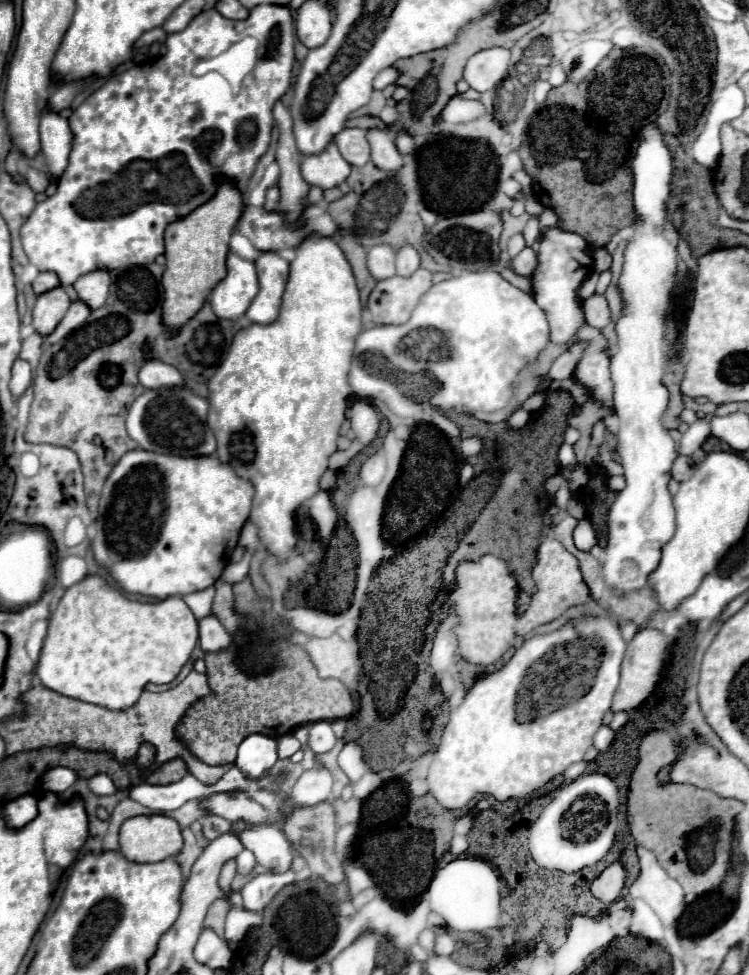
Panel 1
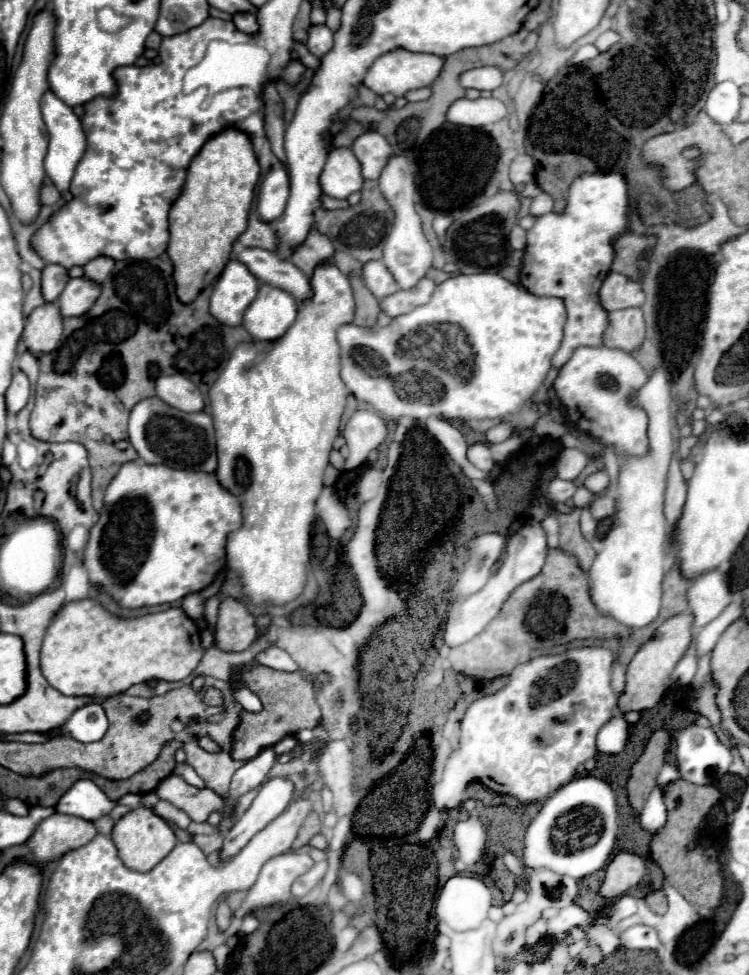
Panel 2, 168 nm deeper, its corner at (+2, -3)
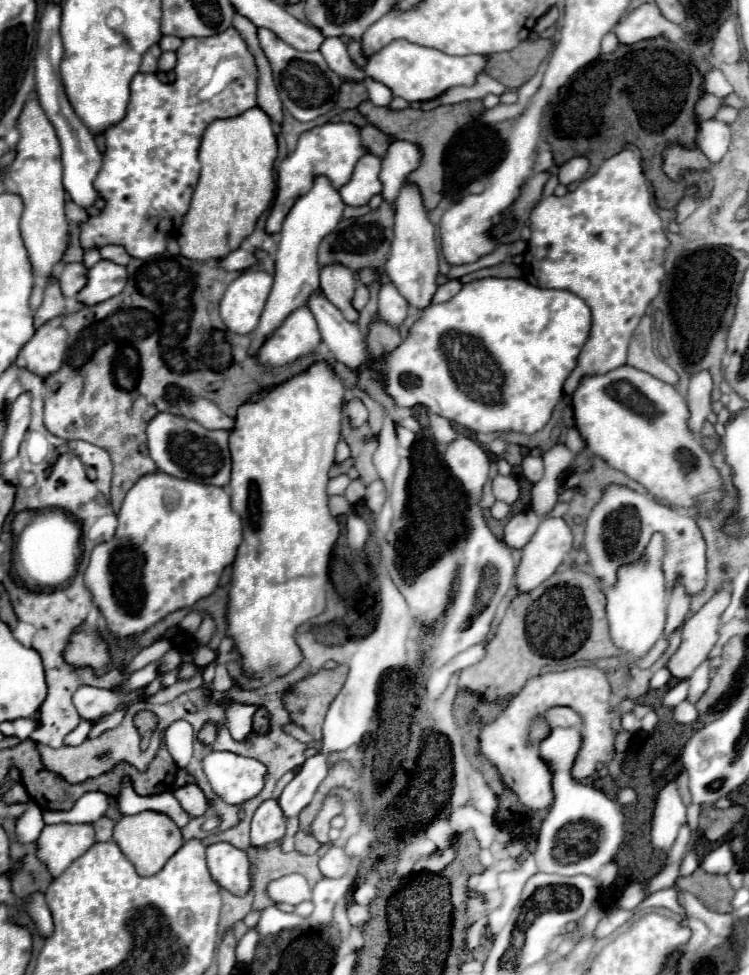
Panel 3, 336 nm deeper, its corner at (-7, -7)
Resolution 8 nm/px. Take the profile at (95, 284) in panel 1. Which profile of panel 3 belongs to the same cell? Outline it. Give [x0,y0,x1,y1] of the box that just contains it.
[99,246,131,266]

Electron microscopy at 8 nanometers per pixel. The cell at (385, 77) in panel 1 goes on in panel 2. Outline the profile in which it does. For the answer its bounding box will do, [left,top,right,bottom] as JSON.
[364,48,444,96]

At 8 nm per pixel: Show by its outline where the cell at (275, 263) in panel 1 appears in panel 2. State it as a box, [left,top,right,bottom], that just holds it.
[244,286,298,342]

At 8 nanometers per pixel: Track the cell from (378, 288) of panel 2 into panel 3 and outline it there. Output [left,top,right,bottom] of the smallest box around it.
[379,282,407,326]

